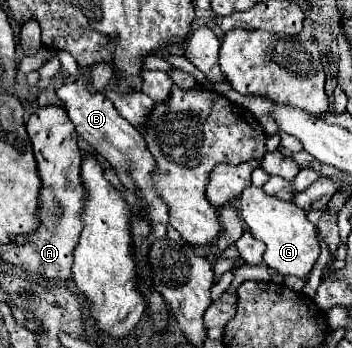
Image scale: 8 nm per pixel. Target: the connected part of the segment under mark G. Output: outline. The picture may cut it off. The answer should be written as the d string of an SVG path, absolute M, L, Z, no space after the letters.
M254 185L242 191L238 205L240 205L240 217L246 223L248 231L254 235L254 239L266 245L264 253L266 265L270 265L270 269L282 275L308 277L312 265L320 255L320 243L316 239L316 227L306 219L306 213L292 201L276 199L268 195L264 189Z

